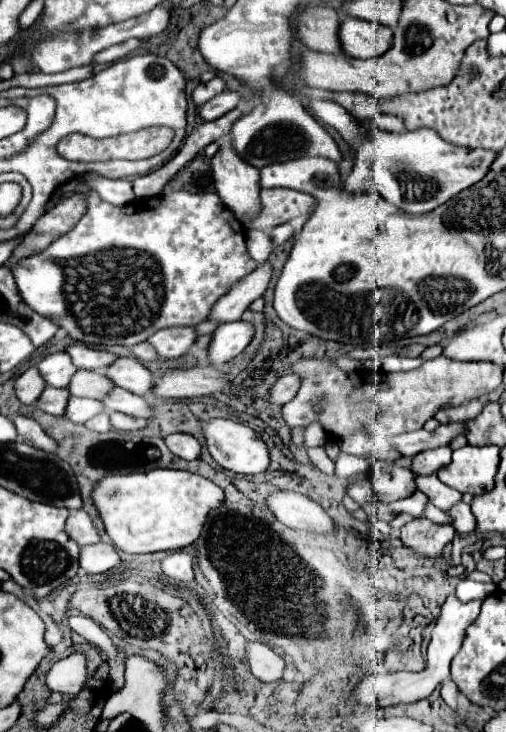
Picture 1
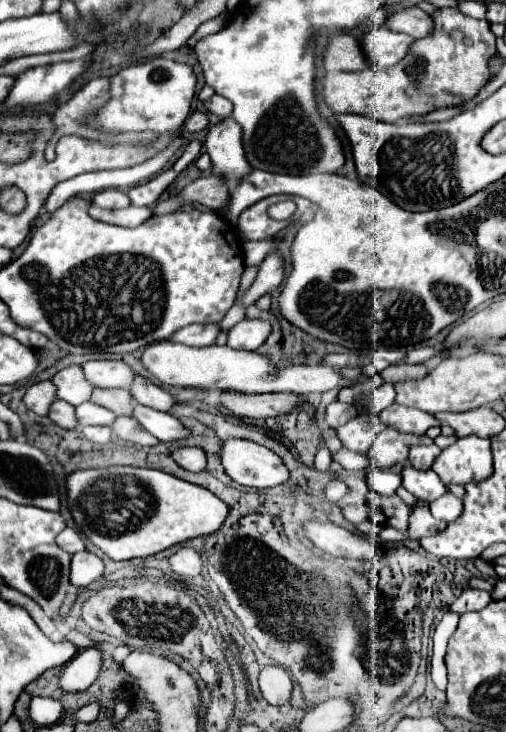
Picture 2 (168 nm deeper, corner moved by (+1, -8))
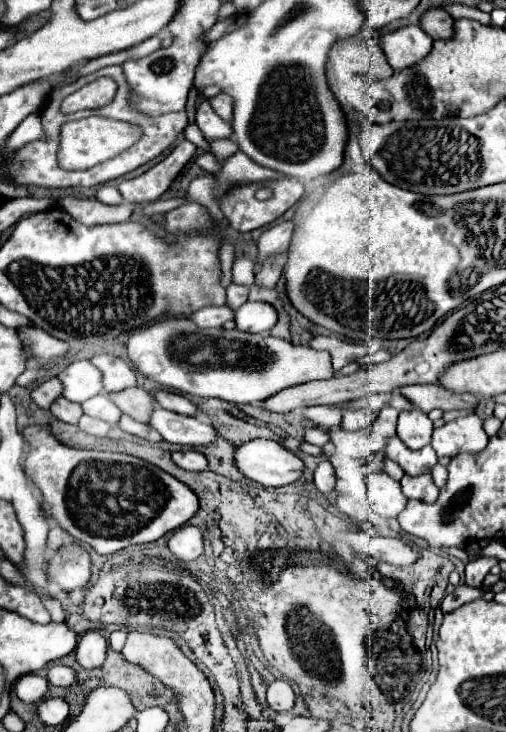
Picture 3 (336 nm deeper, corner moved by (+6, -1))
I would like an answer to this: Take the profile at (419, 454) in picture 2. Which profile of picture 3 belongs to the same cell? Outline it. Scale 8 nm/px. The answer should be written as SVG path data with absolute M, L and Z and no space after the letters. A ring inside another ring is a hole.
M419 408L411 412L401 412L397 420L397 436L405 442L407 448L419 450L431 442L433 434L433 422L425 412L419 412Z

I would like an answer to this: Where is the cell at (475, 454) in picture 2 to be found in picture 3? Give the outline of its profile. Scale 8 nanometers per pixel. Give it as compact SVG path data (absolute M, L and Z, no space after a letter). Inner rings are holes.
M467 414L433 430L433 442L437 456L457 456L459 452L479 452L487 446L489 436L483 430L483 418L479 414Z

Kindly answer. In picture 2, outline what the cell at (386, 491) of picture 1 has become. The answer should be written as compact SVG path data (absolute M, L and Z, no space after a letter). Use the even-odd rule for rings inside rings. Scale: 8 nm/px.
M372 469L368 473L368 485L380 495L396 495L398 487L402 485L402 479L390 469Z

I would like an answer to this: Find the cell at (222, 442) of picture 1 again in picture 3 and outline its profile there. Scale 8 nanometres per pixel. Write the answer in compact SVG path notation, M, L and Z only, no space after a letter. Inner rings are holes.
M251 440L235 448L239 470L253 482L267 488L293 484L303 474L303 460L273 440Z

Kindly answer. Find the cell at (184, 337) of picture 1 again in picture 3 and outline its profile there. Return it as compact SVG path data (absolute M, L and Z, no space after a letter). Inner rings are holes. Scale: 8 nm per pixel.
M223 304L223 306L207 306L207 308L201 308L201 310L193 312L191 320L199 328L219 328L227 320L233 320L233 314L235 312L227 304Z

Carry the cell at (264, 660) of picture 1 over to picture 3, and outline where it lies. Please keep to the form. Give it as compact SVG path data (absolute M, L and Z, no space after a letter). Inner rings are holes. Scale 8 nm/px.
M275 680L267 688L267 704L275 712L287 712L295 706L295 692L289 682L285 680Z

